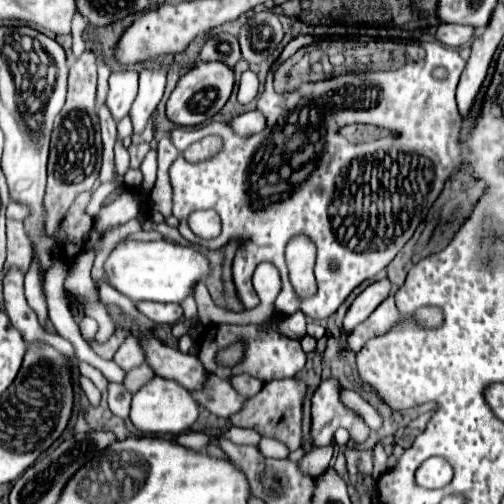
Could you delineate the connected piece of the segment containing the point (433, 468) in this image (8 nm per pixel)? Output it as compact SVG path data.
M432 457L421 464L415 474L415 481L424 488L444 488L452 480L452 468L443 457Z

